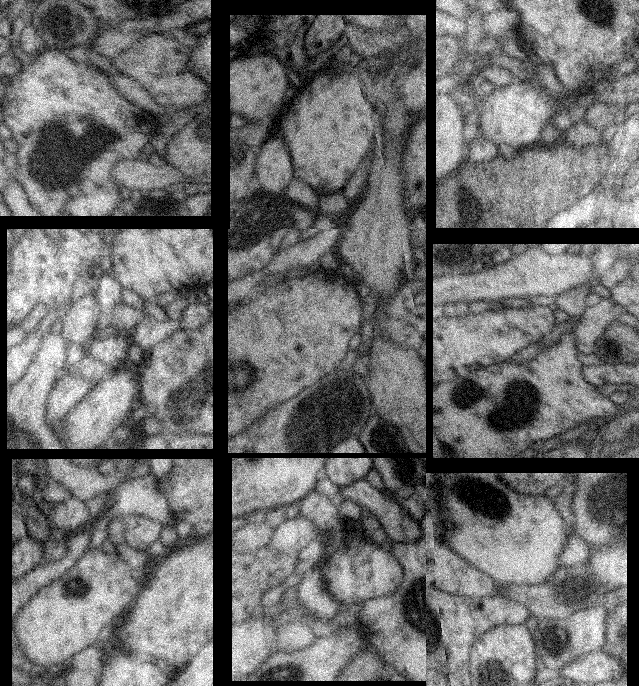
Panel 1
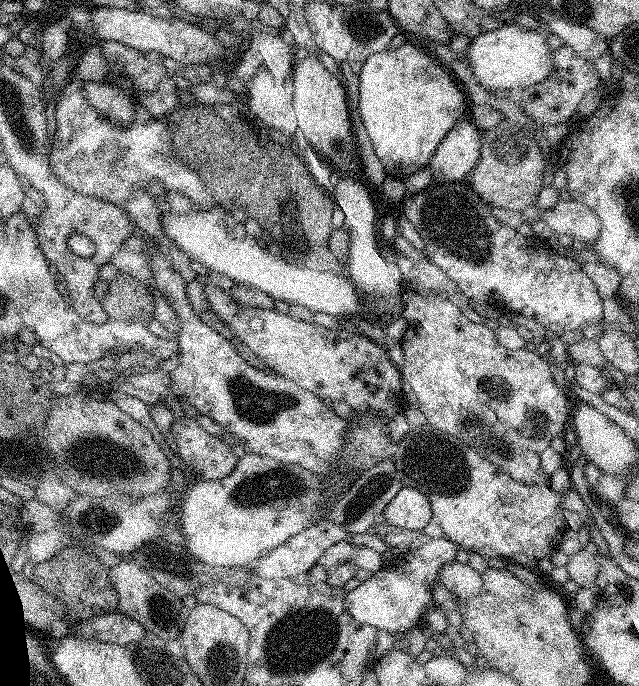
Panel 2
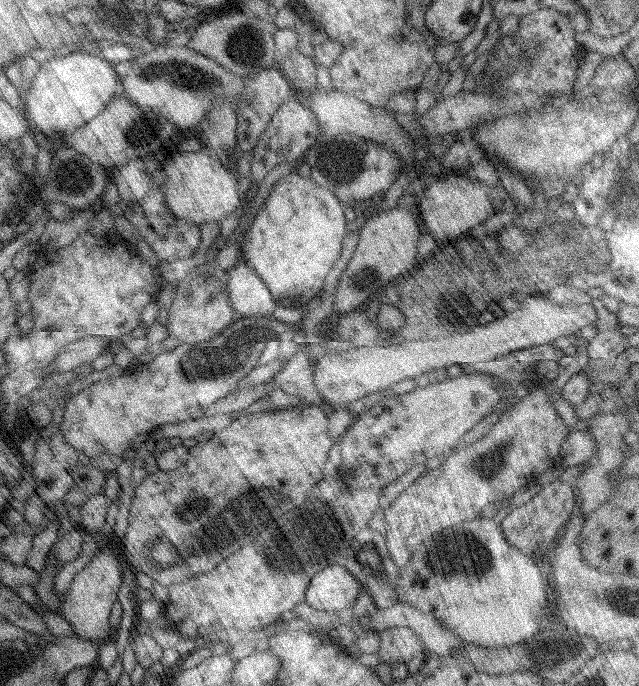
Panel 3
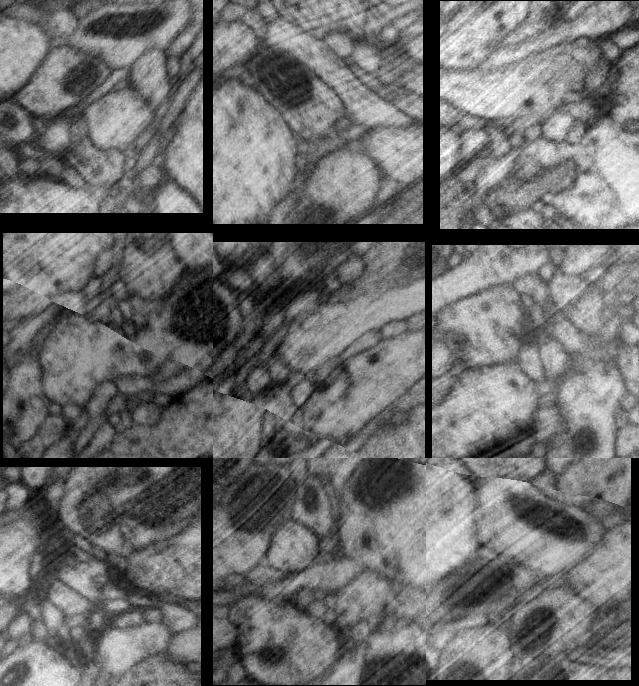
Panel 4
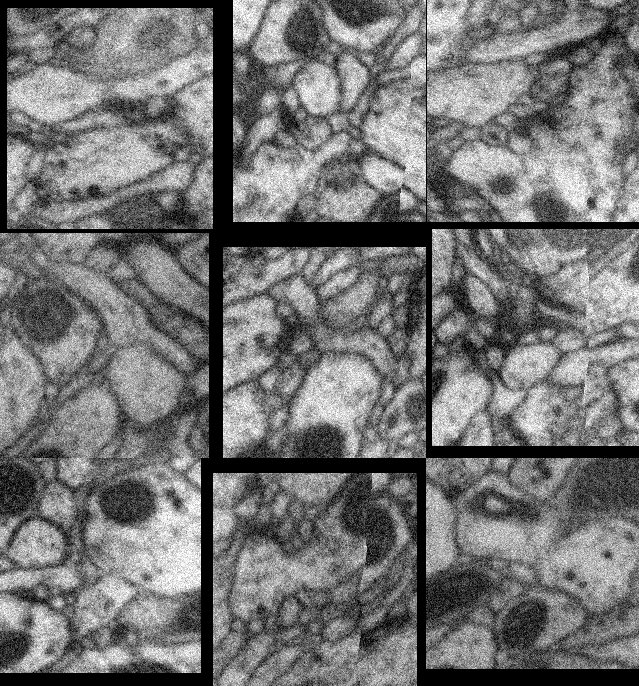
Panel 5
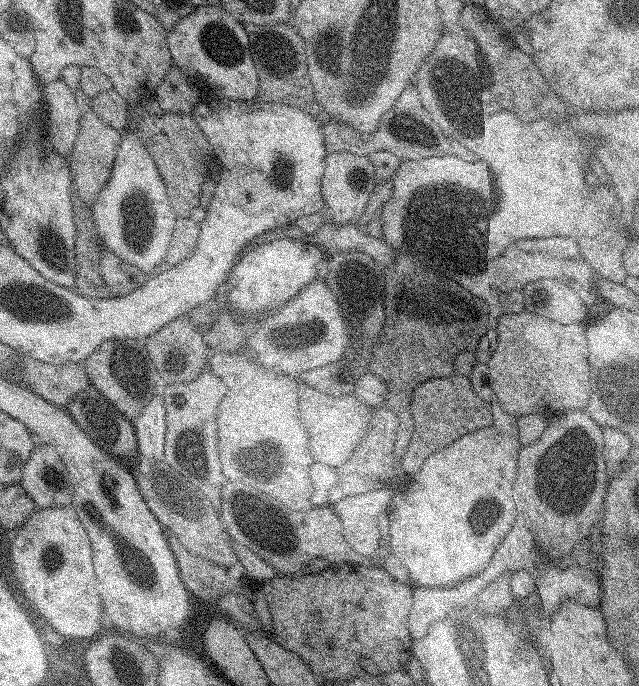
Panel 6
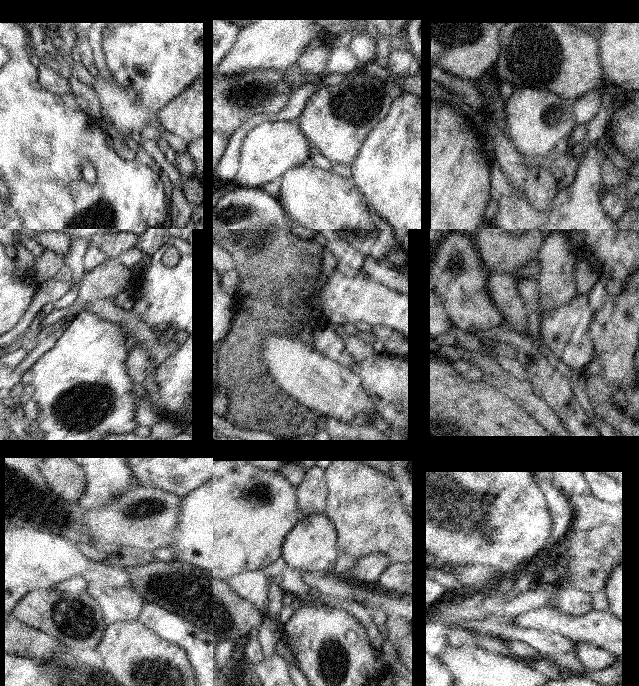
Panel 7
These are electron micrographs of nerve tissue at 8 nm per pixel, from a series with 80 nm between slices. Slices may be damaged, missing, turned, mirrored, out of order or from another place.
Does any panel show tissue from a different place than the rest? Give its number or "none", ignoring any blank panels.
6

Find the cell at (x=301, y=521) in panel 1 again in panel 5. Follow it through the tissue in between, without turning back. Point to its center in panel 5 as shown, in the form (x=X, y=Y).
(x=576, y=369)

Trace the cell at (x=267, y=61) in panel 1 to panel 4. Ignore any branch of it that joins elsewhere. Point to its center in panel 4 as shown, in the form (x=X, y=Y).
(x=117, y=121)

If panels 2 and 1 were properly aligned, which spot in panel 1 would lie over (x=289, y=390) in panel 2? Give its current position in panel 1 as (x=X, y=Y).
(x=466, y=384)

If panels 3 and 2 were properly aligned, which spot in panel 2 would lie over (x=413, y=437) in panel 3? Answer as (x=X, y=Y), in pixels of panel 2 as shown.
(x=343, y=378)

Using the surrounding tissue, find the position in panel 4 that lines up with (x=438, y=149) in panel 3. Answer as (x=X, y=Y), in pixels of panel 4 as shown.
(x=391, y=101)

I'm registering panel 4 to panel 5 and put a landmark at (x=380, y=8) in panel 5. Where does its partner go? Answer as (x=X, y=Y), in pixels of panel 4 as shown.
(x=183, y=1)

